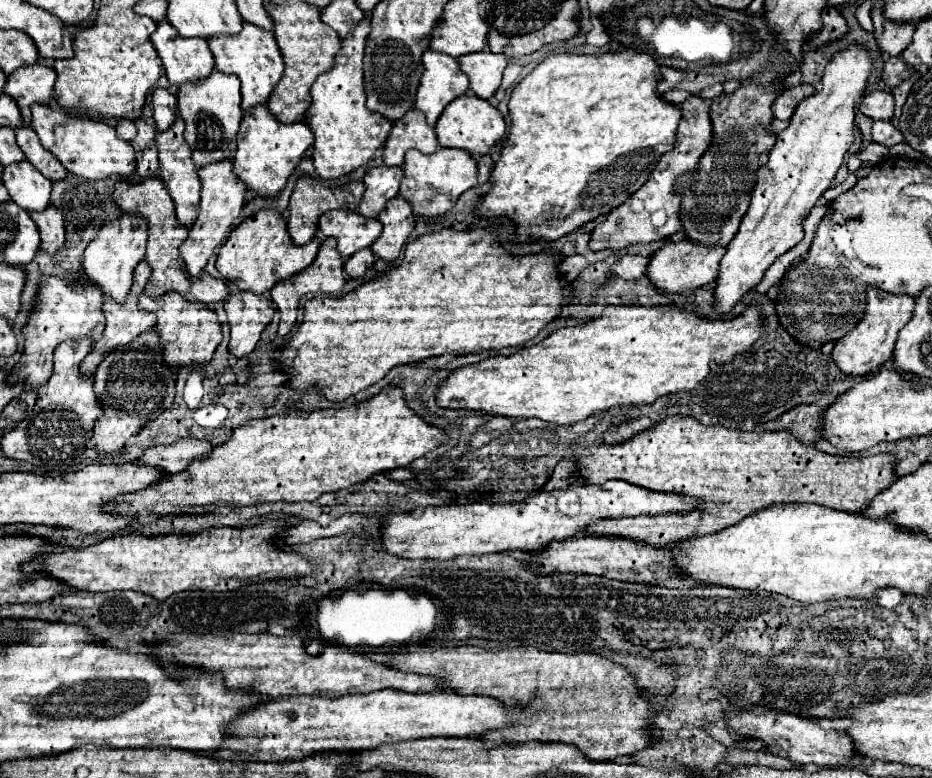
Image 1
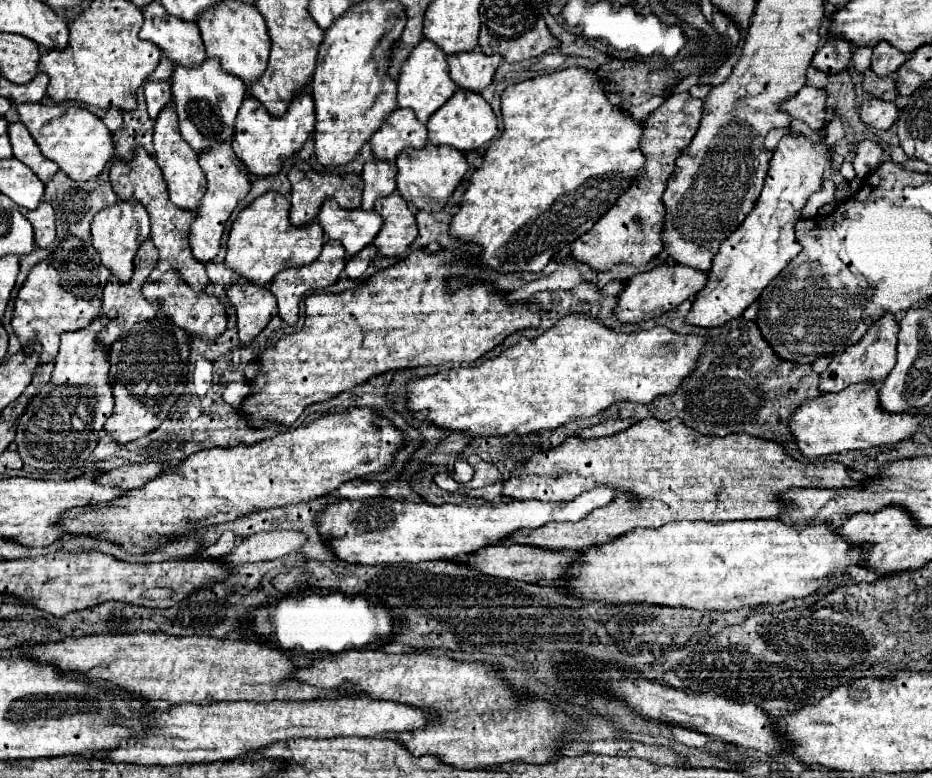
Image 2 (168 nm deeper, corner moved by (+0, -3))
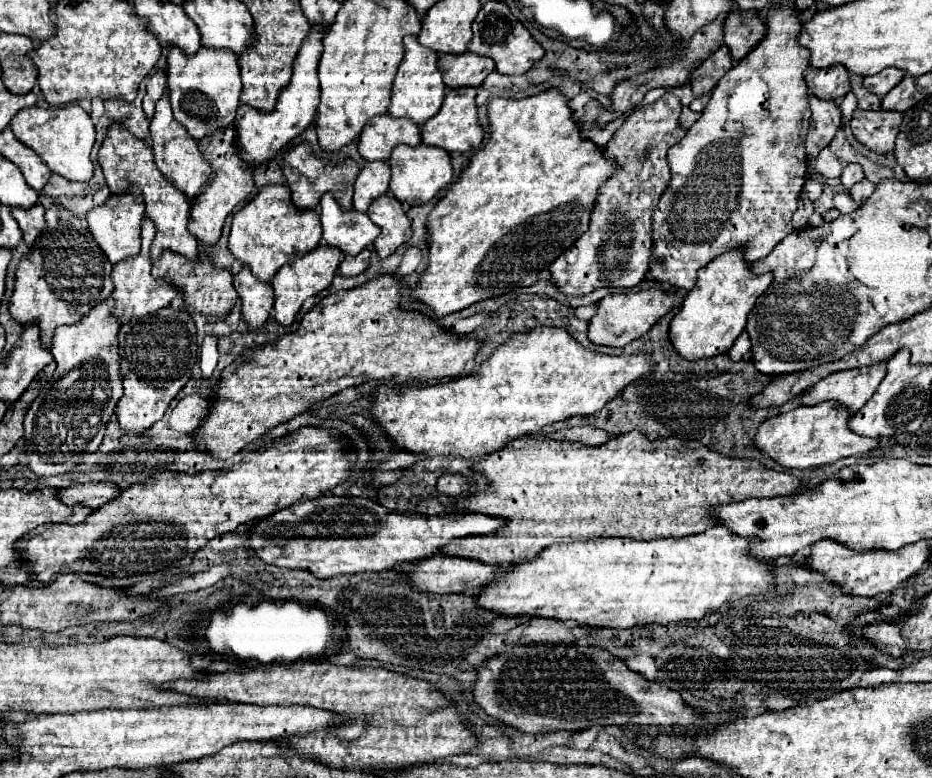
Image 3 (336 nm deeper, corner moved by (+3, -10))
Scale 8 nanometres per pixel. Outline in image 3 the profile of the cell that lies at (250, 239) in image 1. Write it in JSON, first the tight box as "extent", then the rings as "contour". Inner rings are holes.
{"extent":[229,186,319,282],"contour":[[[265,186],[245,208],[233,216],[229,234],[231,254],[237,262],[249,266],[253,276],[257,276],[261,282],[269,282],[283,264],[287,264],[293,256],[299,258],[301,254],[317,248],[319,242],[319,214],[313,210],[297,212],[287,186]]]}

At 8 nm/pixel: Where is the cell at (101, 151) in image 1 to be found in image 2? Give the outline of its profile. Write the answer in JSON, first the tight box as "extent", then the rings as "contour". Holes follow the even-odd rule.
{"extent":[18,103,114,181],"contour":[[[22,103],[18,107],[20,123],[26,125],[34,141],[38,143],[40,151],[54,161],[68,177],[74,181],[90,181],[102,169],[106,163],[110,163],[114,155],[114,143],[112,143],[112,133],[108,127],[98,119],[94,113],[90,113],[84,107],[78,105],[42,105],[42,103]]]}

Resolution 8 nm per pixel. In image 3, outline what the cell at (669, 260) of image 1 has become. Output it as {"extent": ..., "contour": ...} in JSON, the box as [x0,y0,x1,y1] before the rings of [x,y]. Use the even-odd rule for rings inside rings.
{"extent":[589,288,677,346],"contour":[[[645,288],[645,290],[629,290],[629,292],[613,292],[607,294],[597,304],[597,314],[589,322],[589,340],[605,346],[625,346],[631,340],[643,336],[651,330],[659,318],[673,310],[677,304],[675,292],[663,292],[661,288]]]}

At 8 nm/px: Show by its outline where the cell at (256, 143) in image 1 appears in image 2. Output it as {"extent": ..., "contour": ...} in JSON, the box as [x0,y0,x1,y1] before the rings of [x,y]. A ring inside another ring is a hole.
{"extent":[232,87,314,177],"contour":[[[304,87],[300,95],[296,95],[282,117],[272,117],[266,107],[256,101],[254,97],[246,97],[238,117],[236,117],[236,127],[234,127],[234,137],[232,137],[232,147],[238,159],[248,167],[250,175],[266,177],[266,175],[276,175],[282,167],[284,159],[290,159],[310,137],[314,131],[314,101],[312,101],[312,91]]]}

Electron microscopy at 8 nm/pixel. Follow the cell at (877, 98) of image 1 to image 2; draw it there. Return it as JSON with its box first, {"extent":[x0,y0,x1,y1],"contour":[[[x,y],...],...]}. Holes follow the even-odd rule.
{"extent":[860,97,898,131],"contour":[[[876,97],[864,99],[860,105],[860,119],[870,127],[888,131],[894,125],[894,121],[898,119],[898,109],[894,103],[888,103],[888,101],[882,101]]]}

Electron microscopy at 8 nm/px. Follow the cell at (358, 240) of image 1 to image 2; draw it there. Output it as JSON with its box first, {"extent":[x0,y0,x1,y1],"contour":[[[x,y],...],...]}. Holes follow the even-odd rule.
{"extent":[318,199,382,255],"contour":[[[326,199],[318,213],[318,223],[322,225],[328,239],[336,239],[344,245],[348,255],[356,255],[366,245],[372,243],[382,227],[380,215],[362,209],[342,209],[336,199]],[[338,213],[348,213],[338,221]]]}

